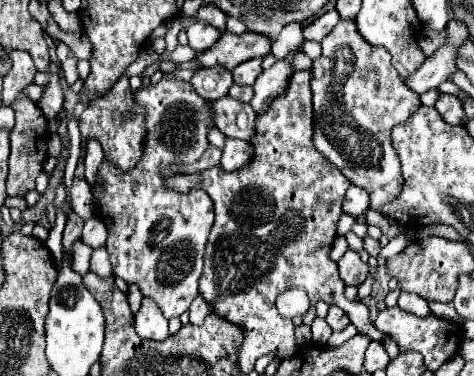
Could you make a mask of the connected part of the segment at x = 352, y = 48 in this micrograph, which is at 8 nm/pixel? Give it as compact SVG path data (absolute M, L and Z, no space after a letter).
M355 20L339 22L321 42L321 56L313 60L311 66L311 92L313 92L313 146L321 152L331 164L335 164L341 174L355 186L365 188L371 198L371 210L381 208L389 200L395 200L397 192L401 192L403 176L397 160L397 152L391 148L391 128L395 124L403 124L409 118L413 108L421 106L419 96L413 96L405 84L401 84L401 76L391 66L389 52L385 48L373 48L365 44L361 36L357 36Z

